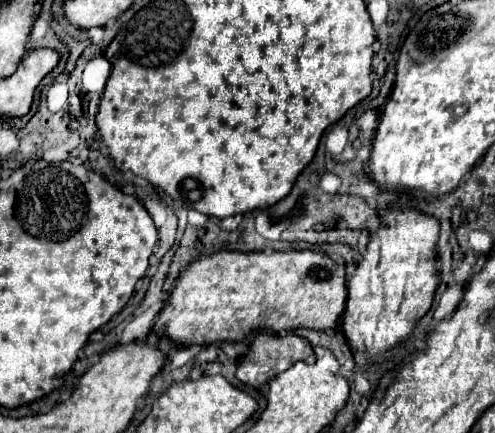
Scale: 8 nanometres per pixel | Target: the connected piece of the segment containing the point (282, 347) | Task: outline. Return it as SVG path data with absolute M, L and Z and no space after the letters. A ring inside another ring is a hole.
M258 334L246 354L246 358L238 364L236 370L236 378L246 384L252 386L256 390L260 390L264 384L268 384L274 376L278 376L280 372L288 370L292 364L296 362L306 362L306 364L314 364L314 350L308 344L308 340L292 334L292 336L270 336L270 334Z

